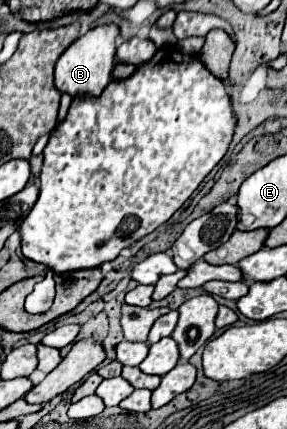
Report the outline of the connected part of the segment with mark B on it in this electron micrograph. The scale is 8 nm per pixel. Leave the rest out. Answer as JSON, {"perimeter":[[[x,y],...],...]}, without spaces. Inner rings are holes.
{"perimeter":[[[106,25],[106,27],[96,27],[76,39],[58,59],[56,71],[54,71],[54,85],[60,93],[68,93],[70,97],[84,97],[92,95],[98,97],[104,87],[110,83],[110,73],[114,69],[114,53],[116,53],[116,37],[118,37],[118,27],[116,25]]]}

